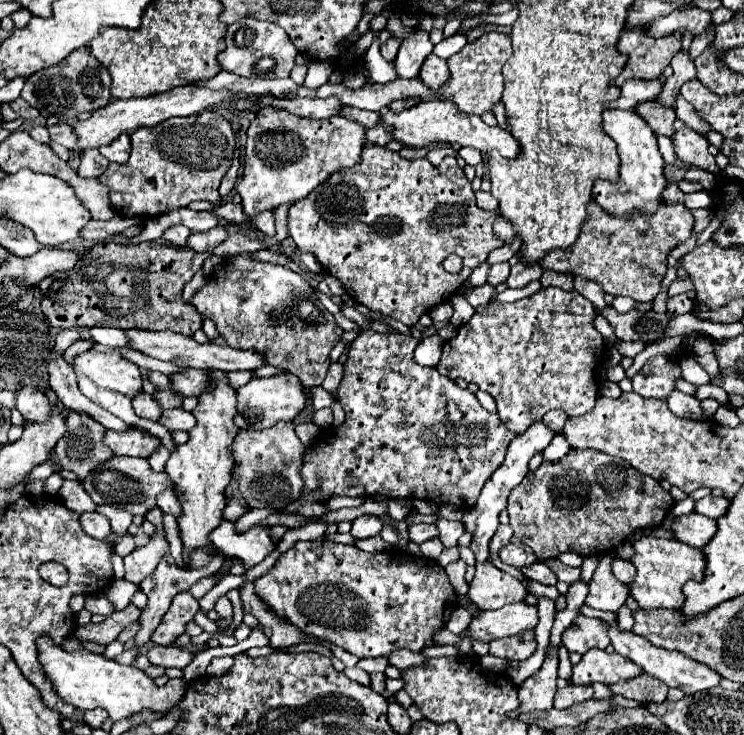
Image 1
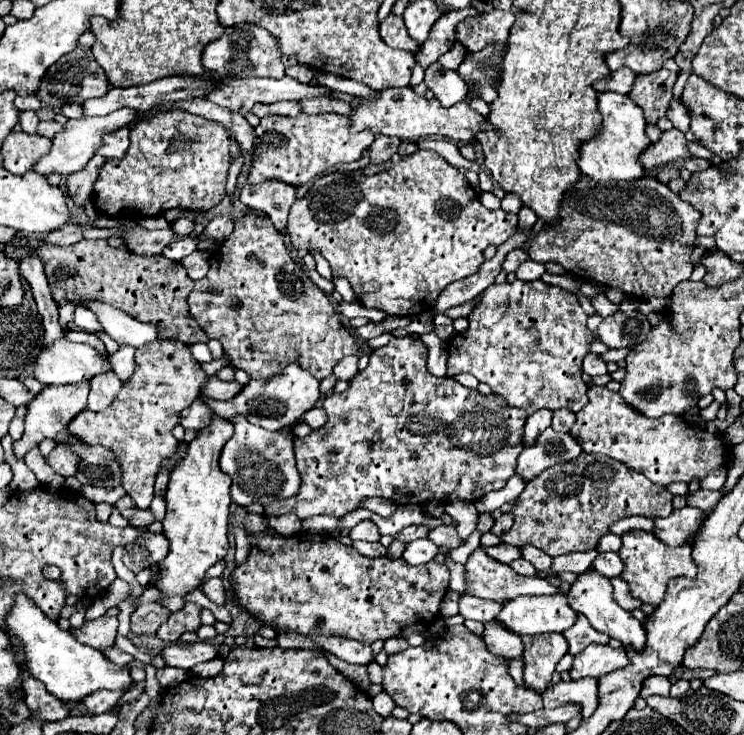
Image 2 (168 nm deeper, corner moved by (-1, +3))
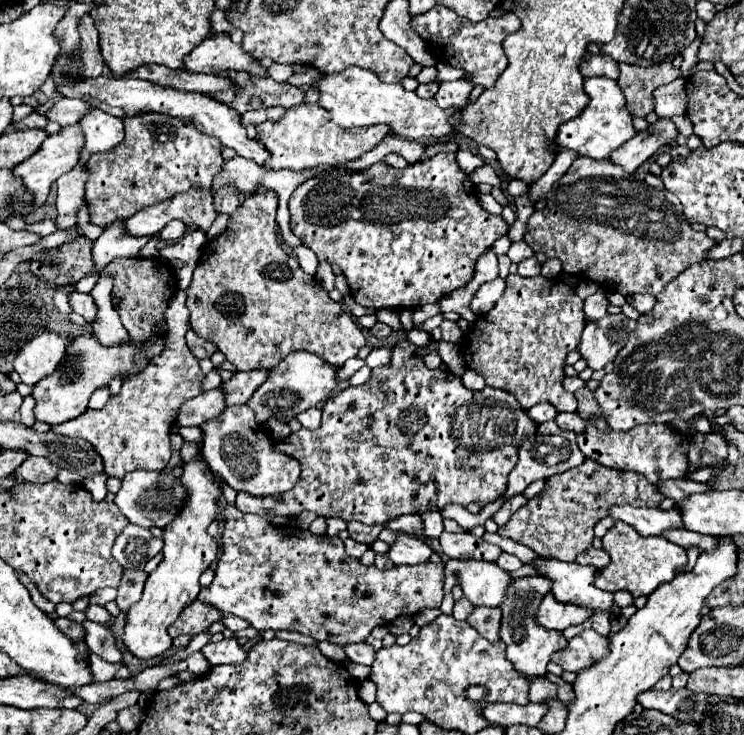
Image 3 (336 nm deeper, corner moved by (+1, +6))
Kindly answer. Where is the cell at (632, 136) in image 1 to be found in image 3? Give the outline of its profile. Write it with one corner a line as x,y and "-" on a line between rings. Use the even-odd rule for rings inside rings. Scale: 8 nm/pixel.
586,78
584,92
590,96
588,106
572,120
562,124
556,132
556,144
560,148
576,150
580,156
588,156
594,160
608,160
610,152
630,140
636,130
632,126
632,114
626,110
624,94
616,80
610,78

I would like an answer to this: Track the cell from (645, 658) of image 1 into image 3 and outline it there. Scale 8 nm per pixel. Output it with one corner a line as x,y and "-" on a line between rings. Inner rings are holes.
536,556
532,566
540,576
552,582
550,592
558,602
588,606
594,612
610,612
610,608
614,606
614,596
594,586
594,578
598,572
594,566
582,566
578,562
562,562
542,556

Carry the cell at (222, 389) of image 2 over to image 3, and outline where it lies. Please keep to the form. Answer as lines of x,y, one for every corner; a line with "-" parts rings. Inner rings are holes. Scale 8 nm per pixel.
252,370
252,372
236,372
228,382
224,382
222,390
226,394
226,404
234,406
234,404
246,404
248,398
252,398
252,394
256,392
256,388
260,388
266,378
268,378
270,370

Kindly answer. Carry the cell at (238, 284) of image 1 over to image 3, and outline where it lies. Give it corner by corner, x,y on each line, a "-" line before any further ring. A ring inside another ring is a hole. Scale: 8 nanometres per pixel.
274,192
252,194
238,208
236,214
230,216
228,228
214,240
210,240
204,248
204,254
198,260
192,282
186,288
188,300
186,306
190,310
190,326
192,330
218,346
218,350
232,362
240,372
256,370
256,368
274,368
284,360
290,352
306,350
322,356
332,366
342,366
348,358
354,358
358,350
366,344
362,328
356,320
344,310
342,304
330,300
328,292
314,280
314,276
306,274
294,256
288,256
278,242
276,236
276,208
278,200

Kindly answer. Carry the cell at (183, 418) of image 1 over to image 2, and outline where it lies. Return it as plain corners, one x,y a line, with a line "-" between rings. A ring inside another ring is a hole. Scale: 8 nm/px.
196,399
190,407
186,407
186,409
182,411
182,427
184,427
184,429
200,431
200,429
204,429
206,425
210,425
210,417
212,417
210,407
204,405
200,399

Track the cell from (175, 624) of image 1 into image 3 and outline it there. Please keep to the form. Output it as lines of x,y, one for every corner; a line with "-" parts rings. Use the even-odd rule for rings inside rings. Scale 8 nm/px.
192,602
190,606
186,606
180,614
180,618
176,618
176,622
168,628
168,634
172,638
180,636
180,634
188,634
188,636
196,636
200,632
204,632
210,624
214,622
220,622
222,620
222,614
212,608
212,606
206,606
202,602

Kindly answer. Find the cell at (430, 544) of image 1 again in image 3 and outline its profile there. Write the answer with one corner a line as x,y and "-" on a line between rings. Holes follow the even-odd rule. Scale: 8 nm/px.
396,532
396,540
390,544
386,554
394,564
420,564
432,556
432,550
420,540
404,532

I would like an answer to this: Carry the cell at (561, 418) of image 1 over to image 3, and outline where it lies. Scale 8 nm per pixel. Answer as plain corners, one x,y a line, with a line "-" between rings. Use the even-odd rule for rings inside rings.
560,412
556,416
556,424
560,426
560,430
570,430
570,432
584,432
584,420
578,416
578,412

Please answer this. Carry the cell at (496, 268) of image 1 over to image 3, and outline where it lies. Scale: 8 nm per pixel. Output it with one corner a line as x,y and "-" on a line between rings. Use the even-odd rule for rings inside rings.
520,240
520,242
512,242
512,246
510,246
510,250
508,250
508,258
512,260
512,262
522,262
524,258
530,258
534,252
532,252
532,248
528,248
526,246
526,242
524,240

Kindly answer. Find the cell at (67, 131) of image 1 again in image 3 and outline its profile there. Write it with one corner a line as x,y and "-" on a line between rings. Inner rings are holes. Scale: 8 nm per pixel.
32,112
30,116
26,116
24,120
20,120
20,122
16,122
16,124
12,124
14,128
18,128
18,130
28,130
28,128
44,128
48,124
48,120
46,118
42,118
38,112

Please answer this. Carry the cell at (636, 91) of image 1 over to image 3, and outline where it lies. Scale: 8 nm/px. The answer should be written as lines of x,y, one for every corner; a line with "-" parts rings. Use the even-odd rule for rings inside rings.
586,54
584,60
580,62
580,74
584,78
592,78
592,76
608,76
608,78
618,78
618,62
608,58
608,56
600,56
600,54

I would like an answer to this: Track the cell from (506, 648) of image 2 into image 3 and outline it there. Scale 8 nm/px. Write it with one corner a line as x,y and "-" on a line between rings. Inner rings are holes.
476,606
472,610
472,614
466,618
466,622
476,628
486,640
490,642
496,642
498,640
498,628
500,628
500,610
496,608
482,608
482,606

